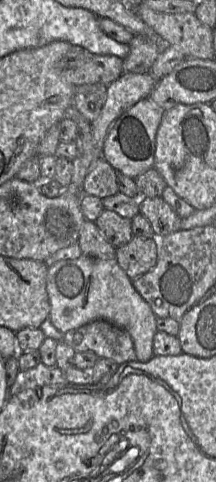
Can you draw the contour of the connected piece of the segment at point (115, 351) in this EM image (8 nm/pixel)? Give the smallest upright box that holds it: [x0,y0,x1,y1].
[63,320,136,364]

